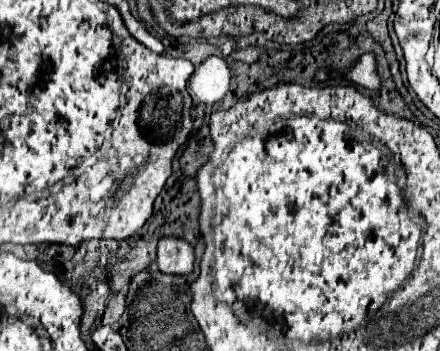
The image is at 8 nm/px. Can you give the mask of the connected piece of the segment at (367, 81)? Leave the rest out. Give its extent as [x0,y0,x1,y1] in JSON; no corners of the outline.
[347,54,379,90]

